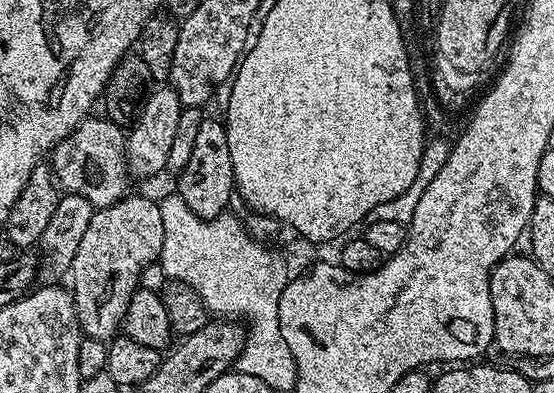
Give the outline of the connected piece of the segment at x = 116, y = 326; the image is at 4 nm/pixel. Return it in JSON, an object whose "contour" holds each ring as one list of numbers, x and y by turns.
{"contour":[[129,195,123,197,118,203,114,203,110,207,105,209,97,209,92,214,90,219,90,227,86,227,85,233,82,235,82,243,78,243,78,251,74,251,74,259,72,260,72,268,70,270,70,281,72,277,72,285,70,284,70,292,72,297,76,301,76,314,78,315,78,323,80,324,80,331,84,337,90,339,98,339,102,342,109,342,113,337,117,336,121,332,124,324,124,312,126,307,130,303,130,299,134,295,134,291,140,288,140,276,142,271,146,267,150,267,152,264,159,262,160,252,162,251,162,211,159,204,155,200,151,201,148,197,135,197,135,195]]}

